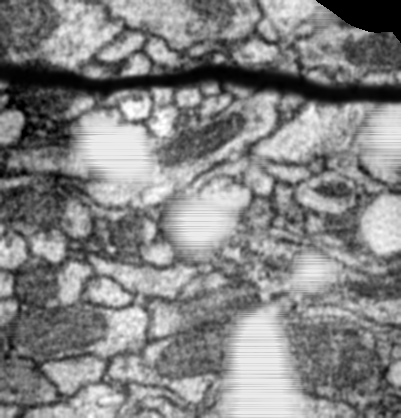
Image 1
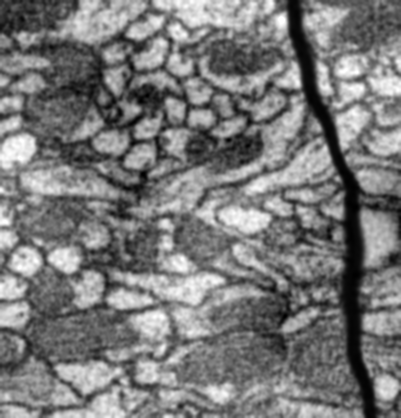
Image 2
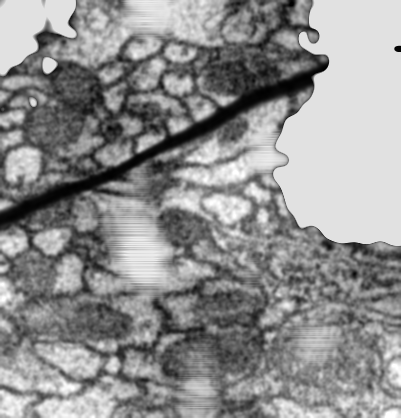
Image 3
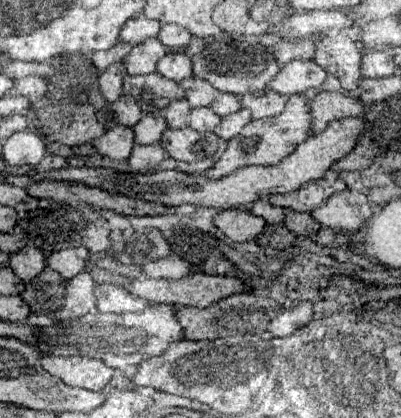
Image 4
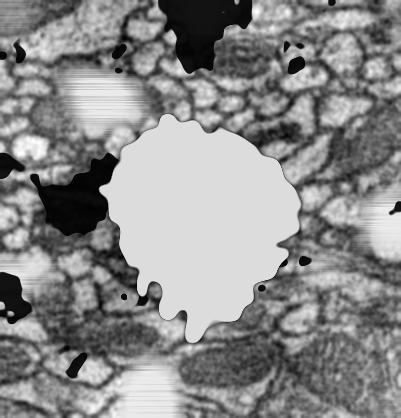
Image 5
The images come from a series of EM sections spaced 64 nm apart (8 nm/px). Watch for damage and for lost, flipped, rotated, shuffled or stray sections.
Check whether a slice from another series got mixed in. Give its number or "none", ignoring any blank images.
none

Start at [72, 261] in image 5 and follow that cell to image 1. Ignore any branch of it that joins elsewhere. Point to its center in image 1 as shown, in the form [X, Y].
[53, 246]

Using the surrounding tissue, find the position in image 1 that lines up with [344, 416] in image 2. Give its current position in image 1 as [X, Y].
[326, 410]

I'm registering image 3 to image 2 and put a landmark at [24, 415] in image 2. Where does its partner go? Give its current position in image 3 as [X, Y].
[8, 400]

